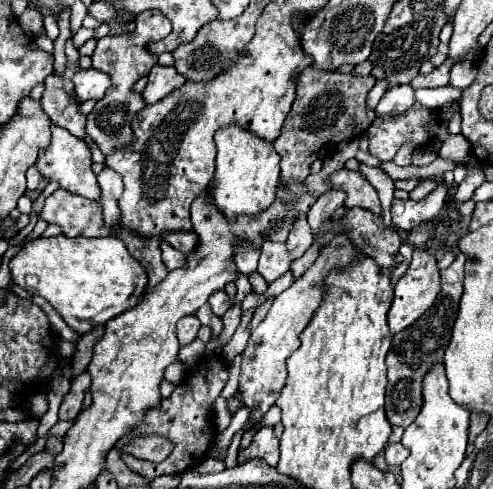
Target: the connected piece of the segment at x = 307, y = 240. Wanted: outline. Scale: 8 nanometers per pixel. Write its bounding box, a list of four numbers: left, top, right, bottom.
[287,213,313,259]

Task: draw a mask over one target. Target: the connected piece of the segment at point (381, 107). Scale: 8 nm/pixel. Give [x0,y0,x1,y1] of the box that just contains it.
[375,85,415,117]

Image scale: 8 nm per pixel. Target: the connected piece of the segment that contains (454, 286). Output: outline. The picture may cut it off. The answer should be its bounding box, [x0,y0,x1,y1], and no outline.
[385,251,465,427]

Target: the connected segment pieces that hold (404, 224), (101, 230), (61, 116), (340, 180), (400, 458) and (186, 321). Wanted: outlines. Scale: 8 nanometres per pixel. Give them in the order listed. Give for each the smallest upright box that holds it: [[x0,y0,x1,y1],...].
[[391,187,445,231],[41,189,109,237],[40,73,86,139],[329,169,381,215],[385,443,409,465],[177,315,201,345]]

